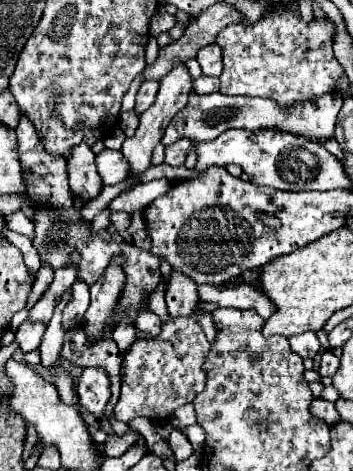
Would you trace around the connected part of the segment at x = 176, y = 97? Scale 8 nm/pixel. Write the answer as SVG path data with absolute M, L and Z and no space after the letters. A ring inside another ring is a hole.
M176 65L168 75L164 75L164 79L160 79L160 91L156 95L154 105L140 115L140 125L138 125L134 137L126 139L124 145L122 145L122 155L130 163L130 175L128 175L128 179L132 181L132 185L138 185L138 177L152 165L152 161L150 161L152 159L152 151L160 143L160 139L164 135L164 129L170 123L170 119L180 109L184 109L184 105L188 103L190 89L192 89L192 79L190 79L190 73L188 73L186 65Z

